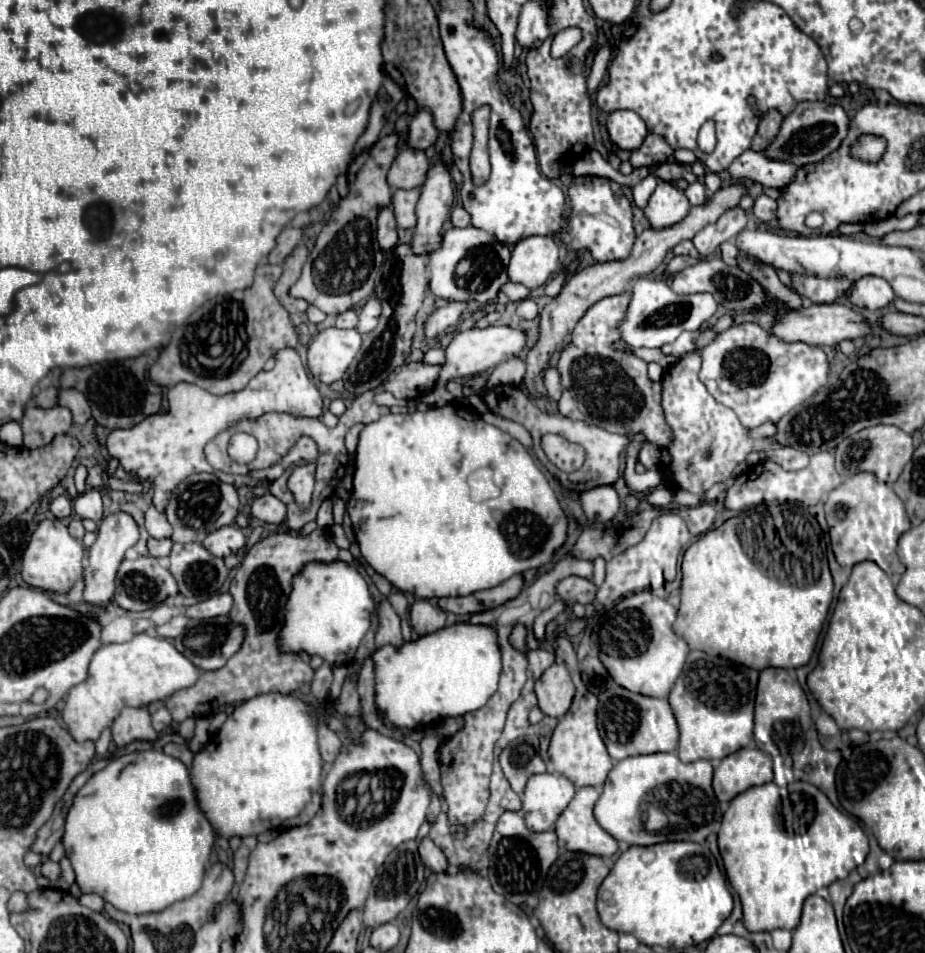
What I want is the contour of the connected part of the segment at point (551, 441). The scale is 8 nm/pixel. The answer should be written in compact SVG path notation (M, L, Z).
M546 434L542 438L542 450L546 452L548 460L564 472L578 470L584 464L584 458L586 458L586 452L584 452L582 446L572 444L566 438L556 436L556 434Z

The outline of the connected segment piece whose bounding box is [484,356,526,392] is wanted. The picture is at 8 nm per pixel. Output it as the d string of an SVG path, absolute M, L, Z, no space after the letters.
M518 356L508 358L506 362L498 364L492 370L492 374L488 378L488 386L484 388L484 392L498 386L498 384L514 384L514 386L518 386L522 382L522 378L524 378L524 370L526 370L526 366L524 366L522 358L518 358Z

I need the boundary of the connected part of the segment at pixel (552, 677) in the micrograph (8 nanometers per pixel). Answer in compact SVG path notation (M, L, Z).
M564 662L552 664L540 680L536 680L538 708L552 718L562 718L574 698L574 684Z

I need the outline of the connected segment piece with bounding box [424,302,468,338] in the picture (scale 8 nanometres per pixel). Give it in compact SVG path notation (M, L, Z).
M448 302L446 306L436 308L424 324L426 338L436 338L436 336L444 334L446 328L456 326L460 320L460 314L466 310L466 306L468 306L466 302Z

